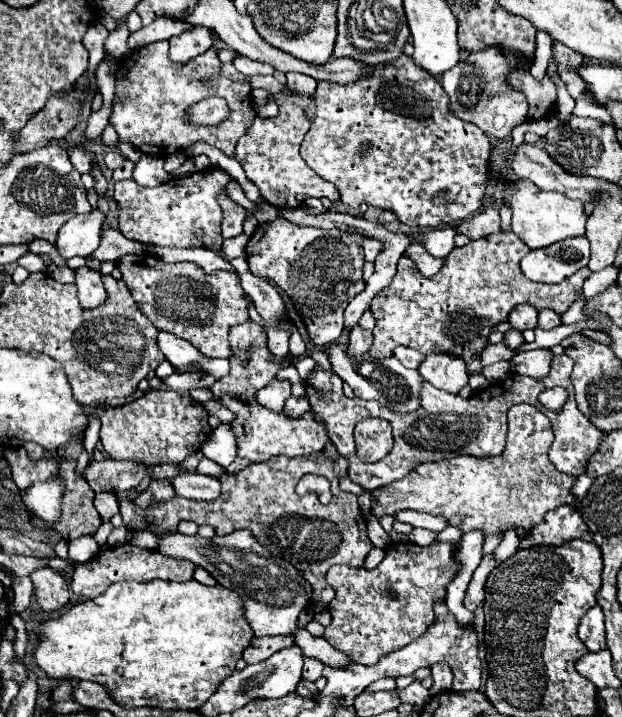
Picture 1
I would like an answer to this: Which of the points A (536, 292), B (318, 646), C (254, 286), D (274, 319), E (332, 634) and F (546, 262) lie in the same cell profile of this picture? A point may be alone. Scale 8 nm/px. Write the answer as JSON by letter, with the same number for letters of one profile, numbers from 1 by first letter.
{"A":1,"B":2,"C":3,"D":3,"E":4,"F":5}

